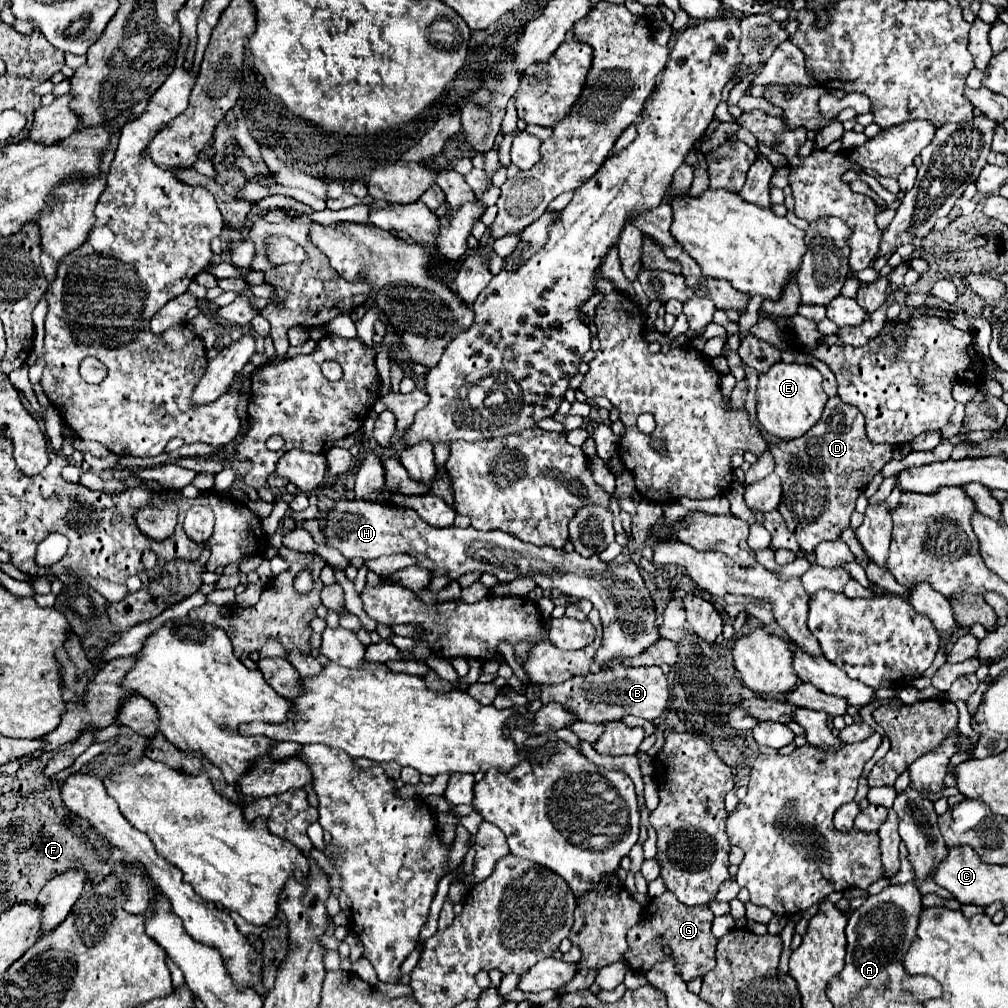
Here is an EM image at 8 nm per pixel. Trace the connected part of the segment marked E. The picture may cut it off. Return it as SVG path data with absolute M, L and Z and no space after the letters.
M773 364L765 374L759 374L757 384L757 420L761 426L781 438L793 440L803 436L819 418L827 402L827 394L821 388L821 374L809 364Z

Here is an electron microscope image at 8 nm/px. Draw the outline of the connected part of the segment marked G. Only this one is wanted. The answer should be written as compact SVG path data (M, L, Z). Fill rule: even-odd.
M663 892L653 898L641 912L639 922L629 930L627 942L629 950L625 954L625 962L635 972L645 972L653 962L659 960L661 946L669 946L673 950L673 960L679 966L681 978L687 982L695 978L703 978L715 966L715 944L717 938L711 934L713 912L709 906L685 906L671 892Z

